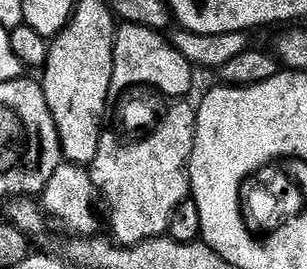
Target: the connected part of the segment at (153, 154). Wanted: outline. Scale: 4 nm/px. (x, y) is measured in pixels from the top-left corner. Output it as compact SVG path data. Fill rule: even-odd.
M188 102L173 103L165 111L160 122L148 132L146 142L139 144L139 146L134 146L131 142L114 146L104 135L100 137L100 149L96 155L96 160L90 165L90 171L99 195L103 199L104 196L108 199L108 208L112 211L111 239L121 246L141 244L147 240L153 240L156 236L165 235L174 210L178 210L178 206L184 200L189 199L188 159L192 157L194 150L196 108L184 103Z

